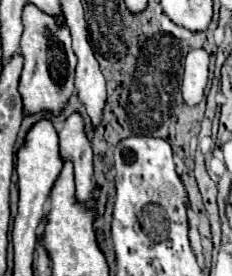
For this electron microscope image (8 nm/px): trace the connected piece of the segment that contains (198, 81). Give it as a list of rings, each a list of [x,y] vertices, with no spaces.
[[[191,50],[185,59],[181,82],[183,100],[189,106],[201,102],[208,82],[210,56],[205,50]]]

